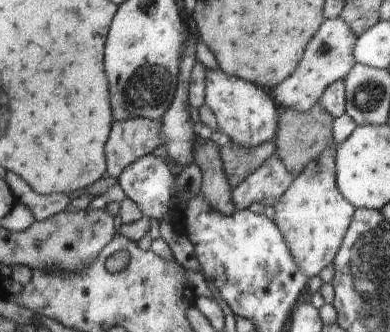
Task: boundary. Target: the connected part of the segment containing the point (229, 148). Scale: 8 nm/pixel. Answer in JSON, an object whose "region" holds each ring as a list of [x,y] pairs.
{"region":[[[223,137],[223,143],[219,143],[218,150],[232,191],[241,182],[249,180],[251,174],[258,170],[269,156],[275,154],[275,149],[274,143],[264,143],[254,148],[242,148],[228,137]]]}

